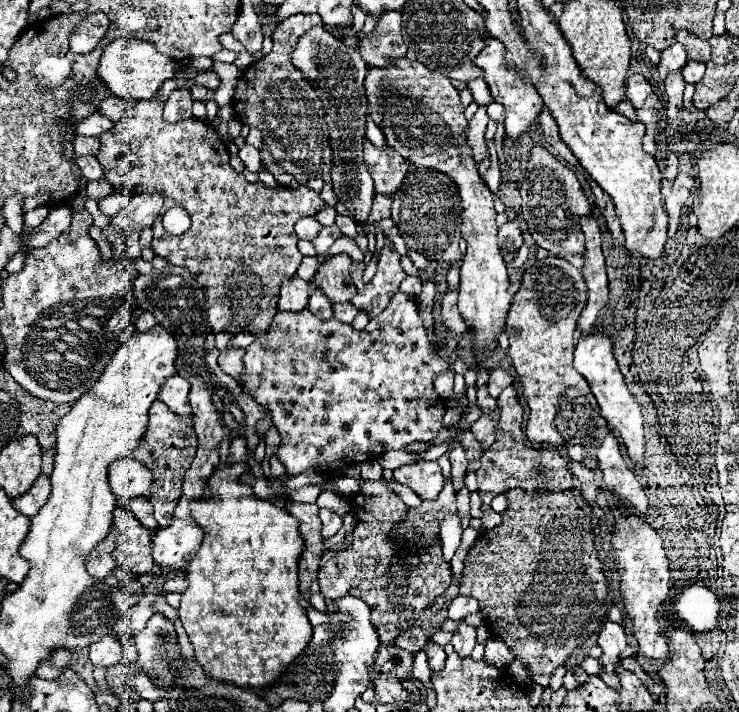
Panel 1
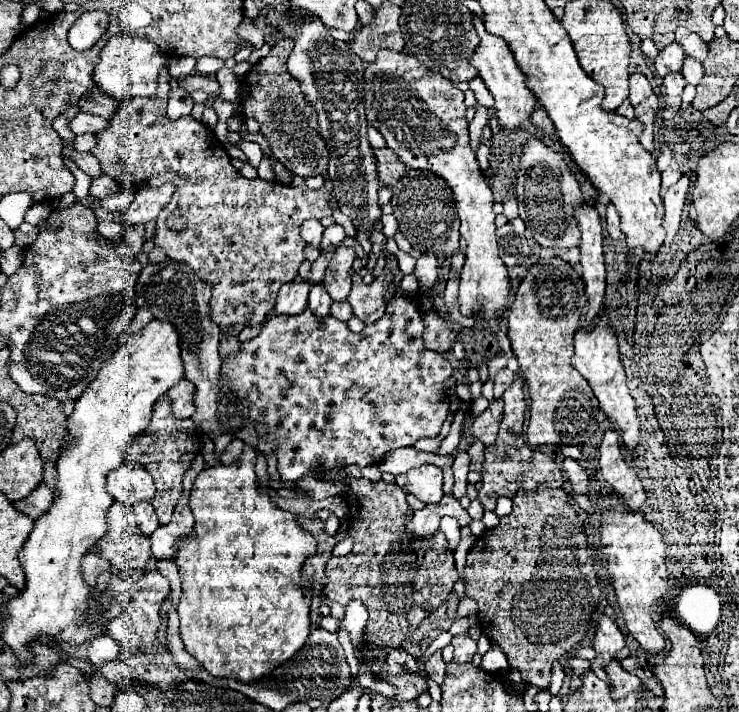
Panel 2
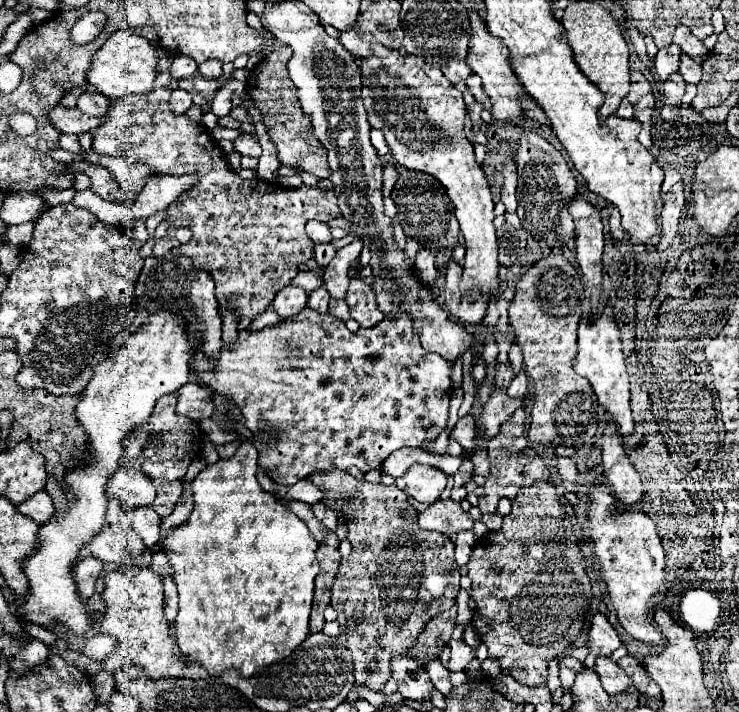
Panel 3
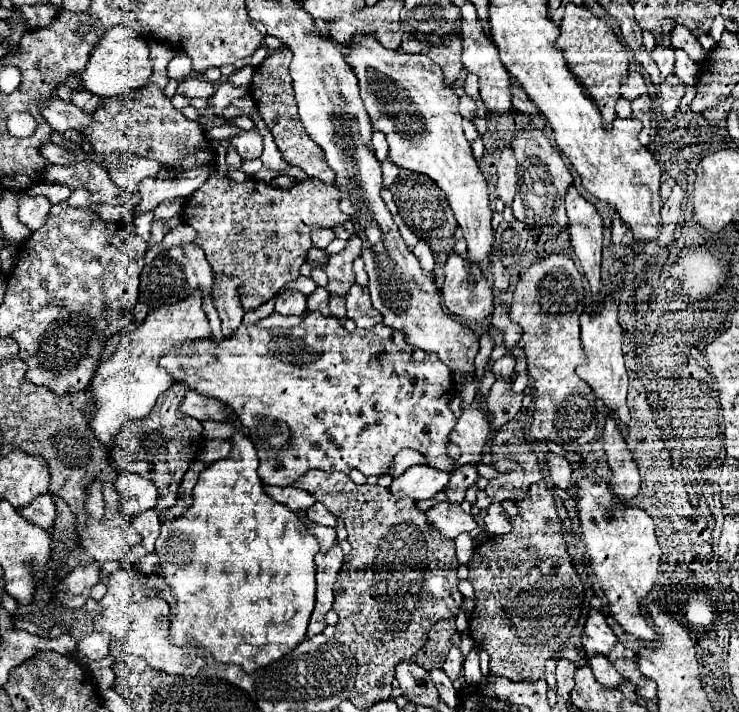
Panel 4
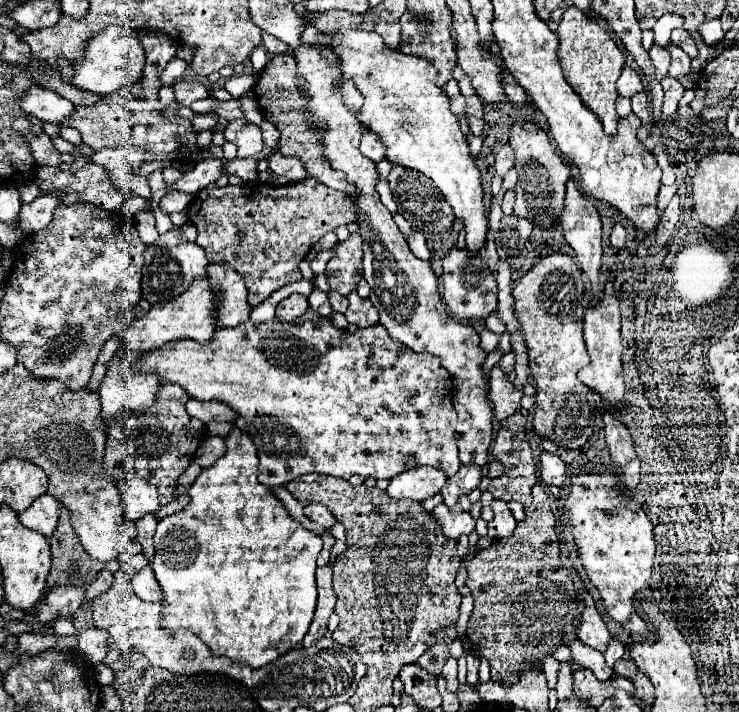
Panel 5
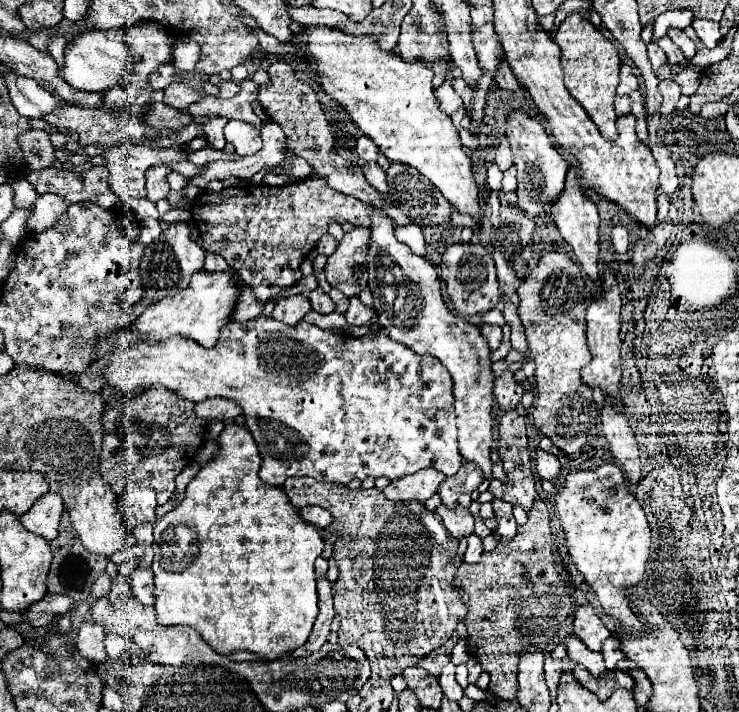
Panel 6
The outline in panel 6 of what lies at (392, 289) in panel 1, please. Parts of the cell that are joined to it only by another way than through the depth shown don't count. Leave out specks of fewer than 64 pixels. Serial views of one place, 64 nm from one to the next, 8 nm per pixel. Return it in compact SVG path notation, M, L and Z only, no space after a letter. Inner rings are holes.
M350 298L350 306L346 310L346 322L348 324L356 324L356 326L364 326L370 322L370 318L374 316L374 310L364 306L358 298Z

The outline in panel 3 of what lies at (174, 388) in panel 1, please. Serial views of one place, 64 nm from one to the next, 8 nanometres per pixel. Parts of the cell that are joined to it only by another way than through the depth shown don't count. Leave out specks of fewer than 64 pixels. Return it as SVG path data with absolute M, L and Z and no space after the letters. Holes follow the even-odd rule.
M188 382L178 390L176 412L186 418L194 418L196 422L210 418L214 414L212 394L208 390L204 390L200 384Z

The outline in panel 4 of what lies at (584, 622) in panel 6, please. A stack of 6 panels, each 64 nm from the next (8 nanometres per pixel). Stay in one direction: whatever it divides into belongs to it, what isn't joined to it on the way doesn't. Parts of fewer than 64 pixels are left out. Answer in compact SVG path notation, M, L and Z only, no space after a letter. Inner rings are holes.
M590 610L586 624L584 624L584 632L582 632L582 644L588 652L588 656L592 654L610 654L612 646L616 644L616 636L610 630L610 626L606 624L606 618L600 614L600 610Z

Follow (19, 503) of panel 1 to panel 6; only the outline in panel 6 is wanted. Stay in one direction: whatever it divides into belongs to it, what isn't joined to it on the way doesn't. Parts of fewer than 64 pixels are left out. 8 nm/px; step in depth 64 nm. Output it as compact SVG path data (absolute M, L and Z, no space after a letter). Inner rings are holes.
M48 492L36 500L36 504L30 508L30 514L24 514L20 518L20 522L24 524L26 530L30 530L50 542L58 536L62 512L64 512L62 496Z

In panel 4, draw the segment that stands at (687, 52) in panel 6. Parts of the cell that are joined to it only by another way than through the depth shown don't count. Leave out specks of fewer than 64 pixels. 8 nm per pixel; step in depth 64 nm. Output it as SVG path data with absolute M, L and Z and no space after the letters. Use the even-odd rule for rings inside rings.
M676 26L672 30L672 46L674 48L682 48L694 62L698 62L706 54L706 50L700 46L700 42L684 26Z

